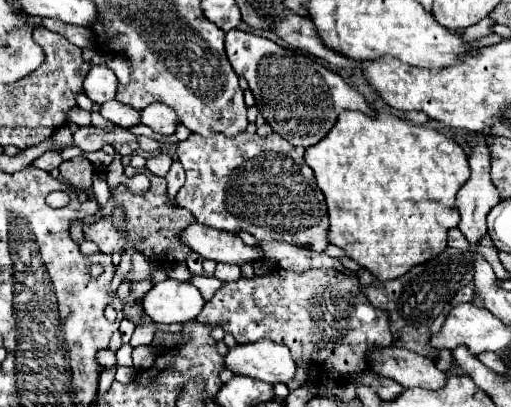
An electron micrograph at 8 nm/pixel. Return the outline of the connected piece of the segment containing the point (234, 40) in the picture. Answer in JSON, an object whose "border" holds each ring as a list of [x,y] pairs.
{"border":[[[233,29],[225,35],[225,51],[235,73],[245,75],[265,121],[275,133],[293,145],[311,147],[313,143],[321,141],[325,131],[333,127],[333,119],[337,119],[341,109],[357,109],[365,113],[371,111],[359,91],[349,87],[337,73],[319,65],[311,57],[279,47],[269,39]]]}

